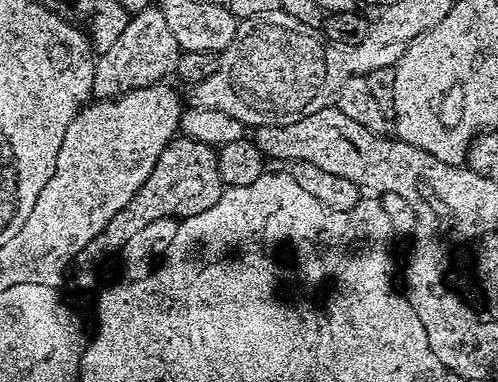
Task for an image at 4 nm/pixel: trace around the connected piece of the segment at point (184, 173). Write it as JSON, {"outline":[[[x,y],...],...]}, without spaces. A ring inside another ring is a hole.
{"outline":[[[173,137],[162,149],[162,157],[154,165],[150,177],[130,197],[130,201],[119,211],[110,217],[110,225],[78,253],[75,266],[80,267],[76,275],[76,283],[80,287],[92,287],[96,283],[96,275],[92,270],[103,261],[107,255],[114,256],[120,253],[126,241],[130,240],[137,232],[141,232],[146,225],[158,218],[175,218],[177,220],[189,219],[191,215],[206,213],[214,201],[218,201],[220,194],[224,192],[225,185],[219,177],[218,161],[216,160],[217,148],[206,145],[202,141],[194,141],[183,137]]]}

